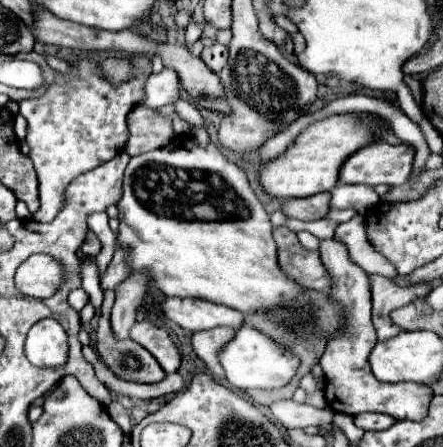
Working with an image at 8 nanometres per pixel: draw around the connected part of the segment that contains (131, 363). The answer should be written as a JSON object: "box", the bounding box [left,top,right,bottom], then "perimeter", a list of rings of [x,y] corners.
{"box":[95,290,167,384],"perimeter":[[[113,290],[104,291],[104,299],[101,306],[101,316],[96,329],[96,344],[95,348],[99,358],[107,364],[107,368],[117,376],[117,378],[123,378],[127,382],[141,382],[141,384],[155,384],[155,382],[161,382],[167,374],[165,370],[159,366],[159,362],[139,344],[131,342],[131,340],[125,340],[125,342],[117,342],[113,338],[113,332],[111,332],[110,316],[111,310],[115,302],[115,292]]]}

